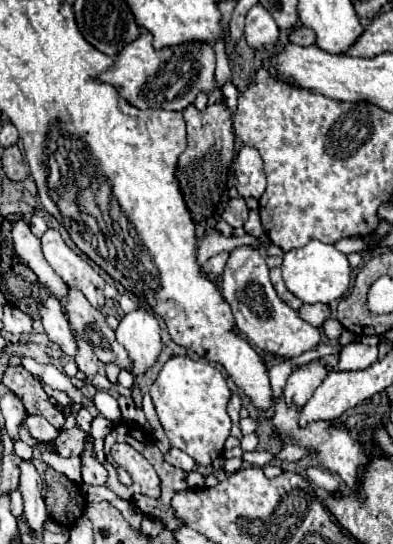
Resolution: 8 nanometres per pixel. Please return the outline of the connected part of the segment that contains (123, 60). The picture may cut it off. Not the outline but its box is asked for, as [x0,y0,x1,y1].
[97,31,215,111]

